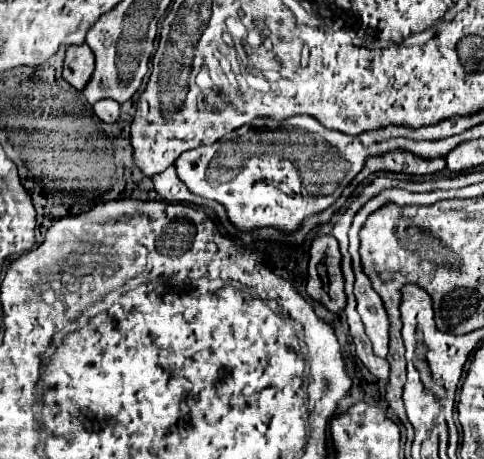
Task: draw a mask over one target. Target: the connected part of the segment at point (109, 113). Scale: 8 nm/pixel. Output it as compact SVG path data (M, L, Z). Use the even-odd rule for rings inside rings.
M101 99L93 105L93 113L103 123L115 123L119 119L119 103L115 103L113 99Z

